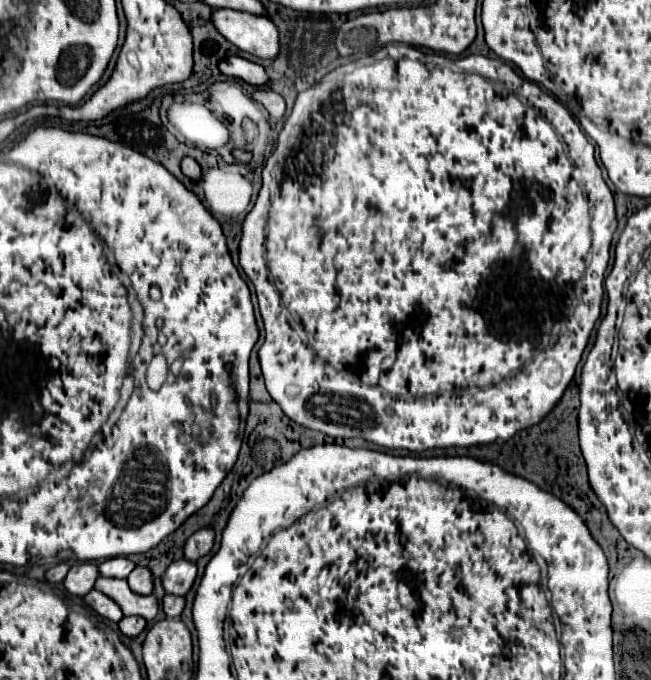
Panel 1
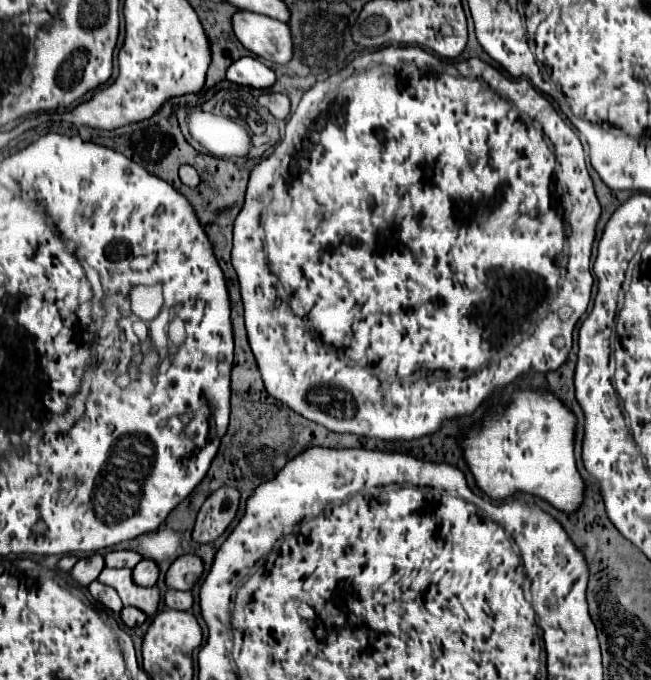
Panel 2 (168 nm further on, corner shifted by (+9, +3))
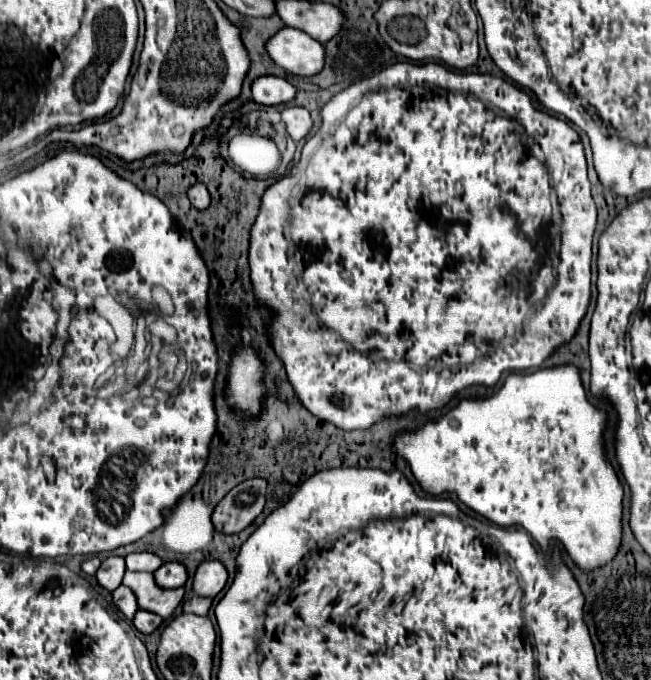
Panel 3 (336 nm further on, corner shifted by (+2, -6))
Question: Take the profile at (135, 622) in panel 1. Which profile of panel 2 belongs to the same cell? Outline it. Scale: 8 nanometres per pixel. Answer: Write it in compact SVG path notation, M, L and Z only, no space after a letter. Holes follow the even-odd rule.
M123 608L121 610L121 618L123 618L123 622L129 626L129 628L133 628L133 626L139 626L139 624L143 624L145 622L145 614L143 614L143 610L139 610L139 608Z

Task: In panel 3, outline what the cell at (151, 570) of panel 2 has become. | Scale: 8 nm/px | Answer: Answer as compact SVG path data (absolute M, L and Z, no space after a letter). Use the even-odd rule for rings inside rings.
M176 561L164 563L160 569L156 569L154 581L156 581L162 589L182 587L184 581L186 581L186 569L184 569L182 563L176 563Z

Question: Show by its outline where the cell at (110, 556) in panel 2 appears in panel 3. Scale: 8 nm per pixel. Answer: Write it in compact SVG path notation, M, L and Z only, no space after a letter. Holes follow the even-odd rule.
M132 553L126 557L128 571L156 571L164 561L154 553Z

